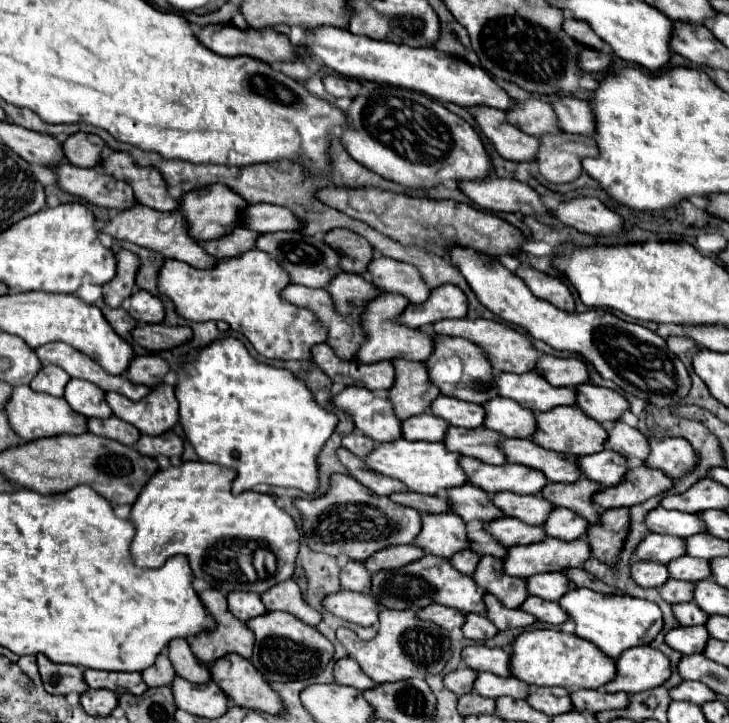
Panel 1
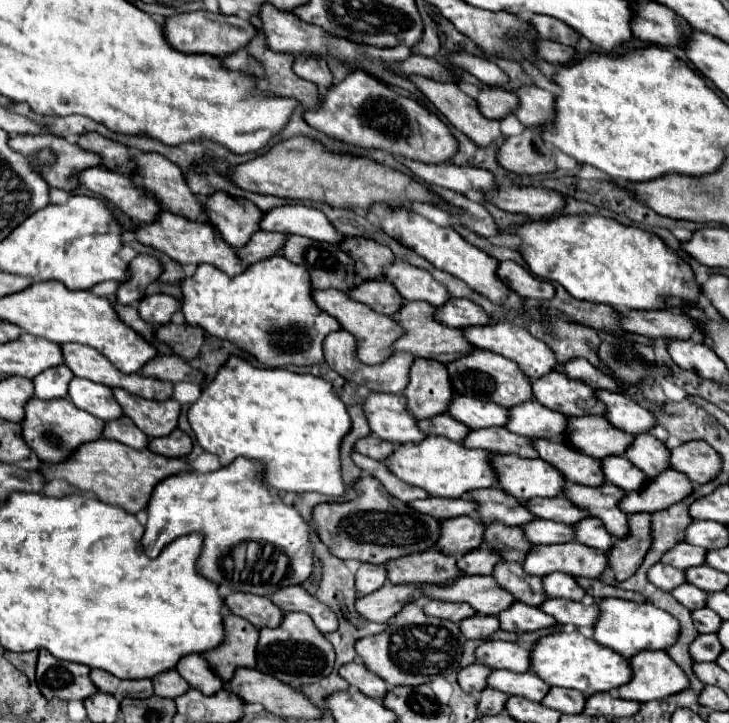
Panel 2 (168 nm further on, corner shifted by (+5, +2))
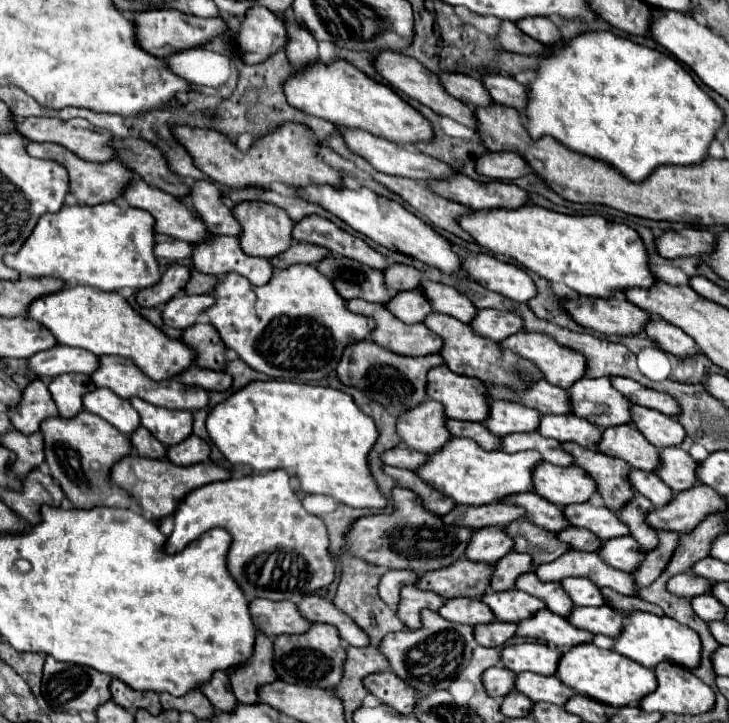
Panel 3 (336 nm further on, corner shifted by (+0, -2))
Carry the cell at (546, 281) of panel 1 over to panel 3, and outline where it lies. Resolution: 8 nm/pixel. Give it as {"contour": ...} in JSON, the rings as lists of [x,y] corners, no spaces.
{"contour":[[[454,247],[454,251],[462,257],[464,271],[468,277],[478,281],[482,287],[488,287],[490,291],[496,291],[512,301],[526,303],[532,297],[536,297],[536,285],[530,279],[530,275],[510,263],[502,263],[494,259],[492,255],[468,255],[464,249]]]}

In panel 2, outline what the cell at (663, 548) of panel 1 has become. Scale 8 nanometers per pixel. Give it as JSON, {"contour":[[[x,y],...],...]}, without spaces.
{"contour":[[[679,543],[663,555],[661,563],[663,565],[673,565],[677,569],[699,567],[699,565],[705,565],[705,549],[689,545],[689,543]]]}

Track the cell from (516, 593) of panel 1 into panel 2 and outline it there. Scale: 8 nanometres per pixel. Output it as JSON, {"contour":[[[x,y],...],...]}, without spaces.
{"contour":[[[509,561],[497,563],[493,577],[497,579],[497,583],[503,589],[511,591],[517,601],[523,601],[527,605],[537,607],[539,603],[543,603],[547,599],[547,595],[543,595],[541,579],[527,575],[519,563],[509,563]]]}

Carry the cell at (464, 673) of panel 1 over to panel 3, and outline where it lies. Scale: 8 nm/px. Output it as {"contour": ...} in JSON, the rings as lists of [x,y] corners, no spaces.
{"contour":[[[490,667],[482,673],[482,683],[490,697],[504,697],[514,689],[512,687],[514,677],[516,675],[512,671],[506,671],[504,667]]]}

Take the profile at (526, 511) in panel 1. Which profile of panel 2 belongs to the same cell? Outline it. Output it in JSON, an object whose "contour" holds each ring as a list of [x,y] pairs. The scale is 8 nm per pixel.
{"contour":[[[535,497],[525,503],[525,507],[539,519],[549,519],[549,521],[559,521],[567,525],[575,525],[587,517],[591,517],[589,511],[583,511],[581,507],[575,507],[567,497]]]}

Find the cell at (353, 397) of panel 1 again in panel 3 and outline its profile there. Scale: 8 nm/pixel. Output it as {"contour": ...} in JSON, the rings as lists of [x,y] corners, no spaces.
{"contour":[[[428,399],[396,417],[396,433],[406,447],[428,455],[450,439],[444,419],[442,405]]]}

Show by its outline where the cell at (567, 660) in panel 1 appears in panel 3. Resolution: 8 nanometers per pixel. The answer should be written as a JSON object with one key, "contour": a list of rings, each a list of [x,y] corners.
{"contour":[[[580,643],[562,653],[556,675],[564,685],[574,689],[578,695],[588,695],[598,699],[600,703],[612,707],[624,705],[638,705],[638,699],[652,693],[656,689],[656,675],[652,669],[640,667],[632,663],[632,659],[612,651],[612,649],[598,649],[594,643]]]}

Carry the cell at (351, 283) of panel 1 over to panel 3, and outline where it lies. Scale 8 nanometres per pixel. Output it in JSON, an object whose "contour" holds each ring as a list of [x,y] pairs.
{"contour":[[[420,289],[396,293],[384,307],[404,323],[422,323],[424,315],[432,313]]]}

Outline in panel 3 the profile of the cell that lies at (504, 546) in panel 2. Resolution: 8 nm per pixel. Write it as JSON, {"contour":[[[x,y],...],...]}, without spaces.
{"contour":[[[526,519],[514,521],[512,525],[504,527],[504,531],[506,535],[512,535],[516,551],[524,551],[532,555],[534,565],[542,565],[552,559],[558,559],[564,551],[570,549],[566,543],[560,543],[554,537],[554,533],[548,533],[542,527],[528,523]]]}

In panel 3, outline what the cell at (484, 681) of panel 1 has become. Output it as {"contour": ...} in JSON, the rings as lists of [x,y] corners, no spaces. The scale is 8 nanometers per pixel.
{"contour":[[[520,673],[516,675],[514,689],[532,701],[546,701],[554,705],[564,705],[574,695],[574,691],[570,687],[564,687],[556,675],[544,677],[536,673]]]}

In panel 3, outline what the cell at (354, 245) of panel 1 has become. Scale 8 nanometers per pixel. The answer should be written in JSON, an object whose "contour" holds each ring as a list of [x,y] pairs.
{"contour":[[[390,263],[384,271],[384,283],[392,293],[408,291],[408,289],[418,289],[420,287],[420,271],[416,271],[410,265],[402,263]]]}

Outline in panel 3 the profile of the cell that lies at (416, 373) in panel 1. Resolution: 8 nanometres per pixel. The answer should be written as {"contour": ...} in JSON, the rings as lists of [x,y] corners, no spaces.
{"contour":[[[446,365],[428,371],[426,393],[430,399],[444,405],[444,413],[458,421],[482,421],[486,415],[488,397],[478,379],[458,375]]]}

